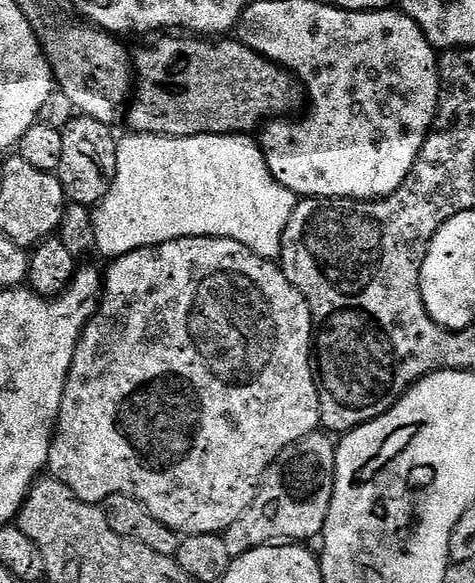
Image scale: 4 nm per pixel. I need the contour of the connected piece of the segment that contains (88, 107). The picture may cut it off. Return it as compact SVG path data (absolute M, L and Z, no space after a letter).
M87 22L67 25L63 32L53 32L41 40L42 55L53 72L54 83L80 115L95 118L107 125L114 125L119 112L124 109L133 90L132 57L120 39Z

